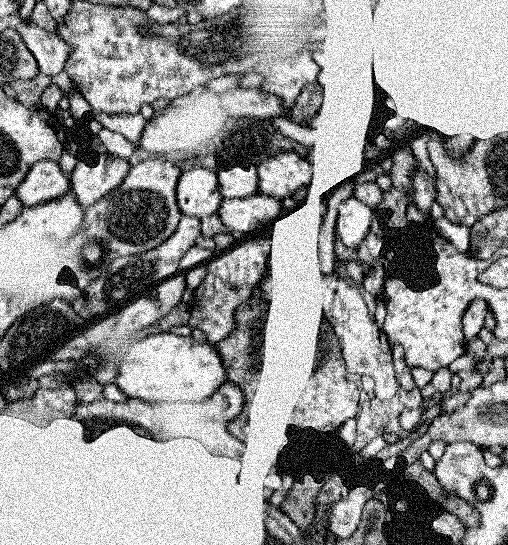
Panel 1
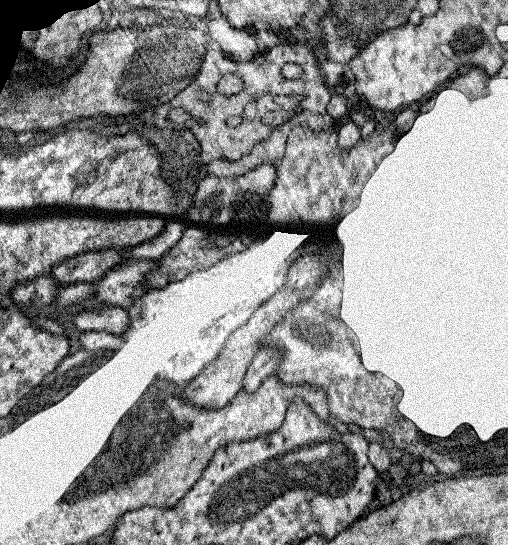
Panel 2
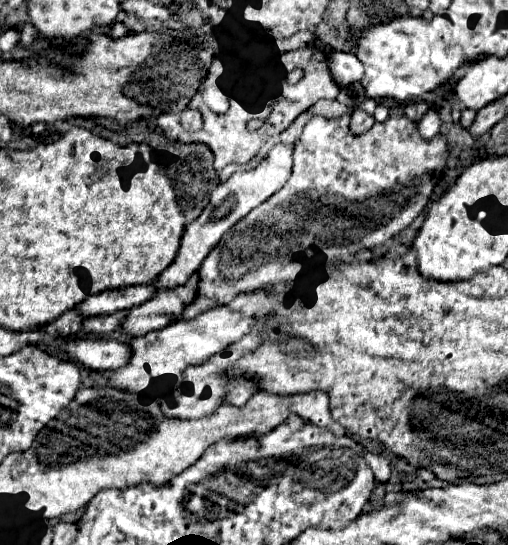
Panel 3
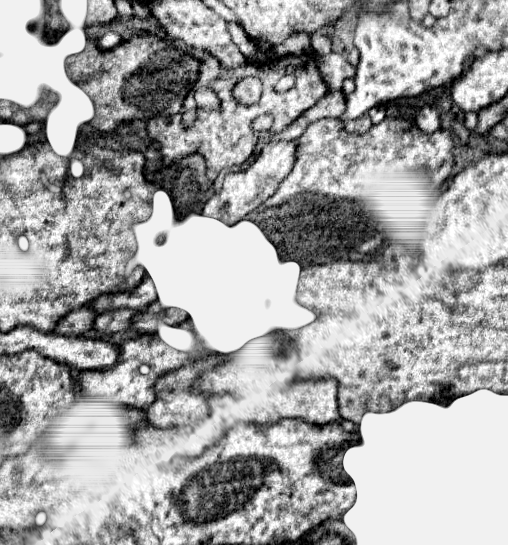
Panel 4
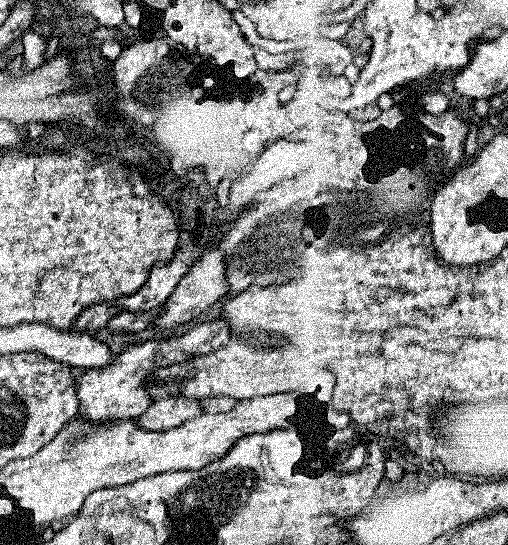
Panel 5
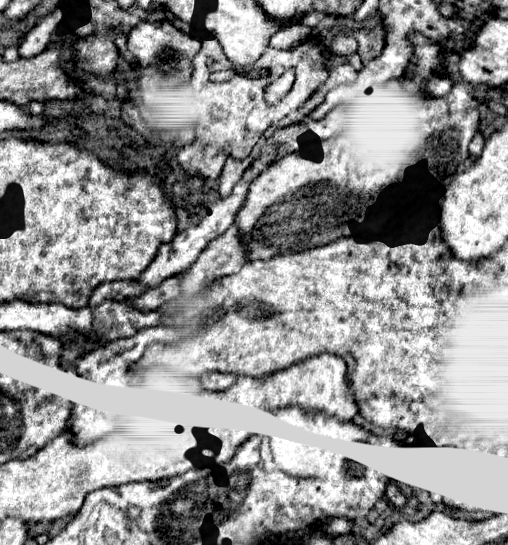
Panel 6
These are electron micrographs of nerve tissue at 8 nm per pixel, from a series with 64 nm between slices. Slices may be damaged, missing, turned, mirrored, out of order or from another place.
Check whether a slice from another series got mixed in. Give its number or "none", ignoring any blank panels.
1

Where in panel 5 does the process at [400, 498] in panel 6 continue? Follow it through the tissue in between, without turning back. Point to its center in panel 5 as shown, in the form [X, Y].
[395, 473]

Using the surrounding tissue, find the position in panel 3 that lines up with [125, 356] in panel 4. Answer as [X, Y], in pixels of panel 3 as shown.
[130, 352]

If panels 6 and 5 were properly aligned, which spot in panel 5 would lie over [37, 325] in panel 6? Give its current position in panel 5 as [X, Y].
[33, 344]

